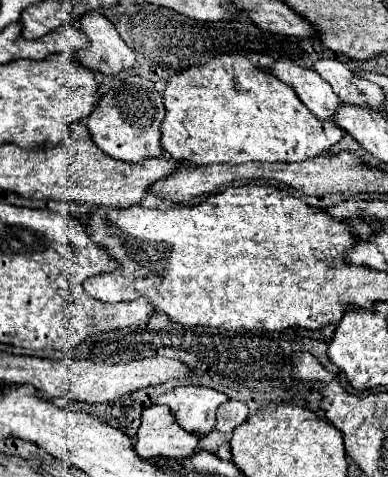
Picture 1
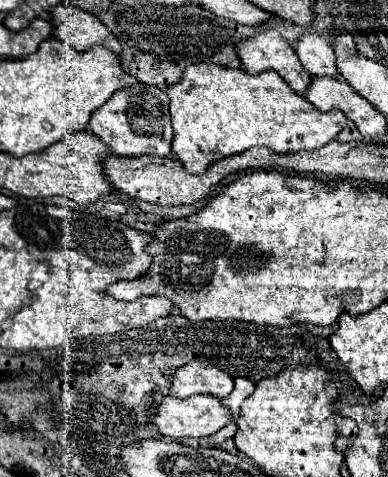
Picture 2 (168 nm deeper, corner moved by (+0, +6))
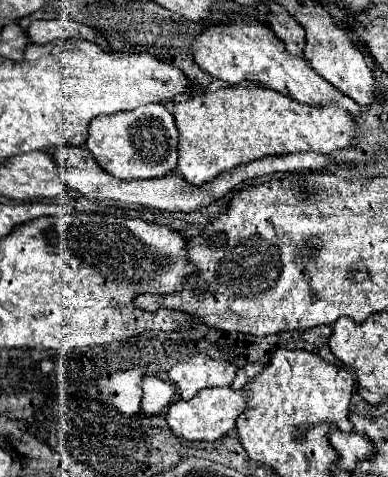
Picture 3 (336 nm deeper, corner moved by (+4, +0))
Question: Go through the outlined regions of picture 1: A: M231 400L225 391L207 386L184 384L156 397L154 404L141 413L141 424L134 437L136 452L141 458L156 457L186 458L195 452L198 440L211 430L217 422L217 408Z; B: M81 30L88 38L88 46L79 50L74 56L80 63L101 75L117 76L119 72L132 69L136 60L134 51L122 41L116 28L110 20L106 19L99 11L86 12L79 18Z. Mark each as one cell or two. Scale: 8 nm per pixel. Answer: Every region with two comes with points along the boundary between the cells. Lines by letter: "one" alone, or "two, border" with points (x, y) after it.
A: two, border (155, 403), (165, 404), (185, 429), (194, 431), (200, 436)
B: one

